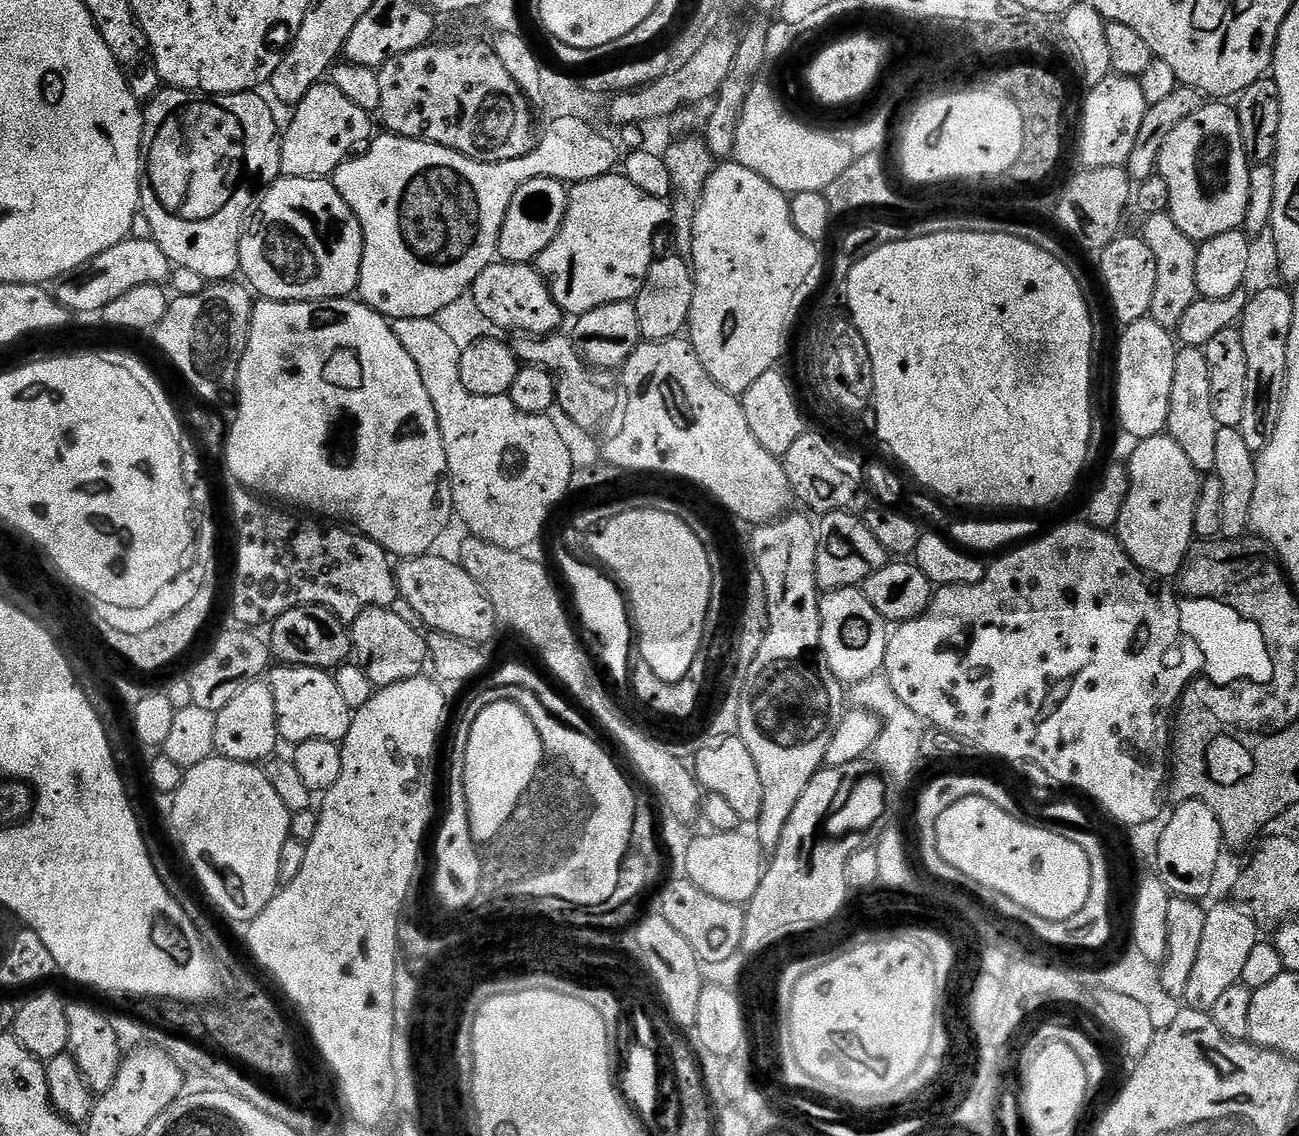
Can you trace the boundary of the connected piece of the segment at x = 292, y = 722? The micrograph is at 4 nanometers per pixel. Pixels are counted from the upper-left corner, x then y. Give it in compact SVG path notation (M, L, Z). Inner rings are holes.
M280 664L267 673L266 683L274 694L276 728L283 743L295 746L314 738L337 742L343 742L346 738L352 725L354 709L346 706L331 671L307 668L301 664Z

